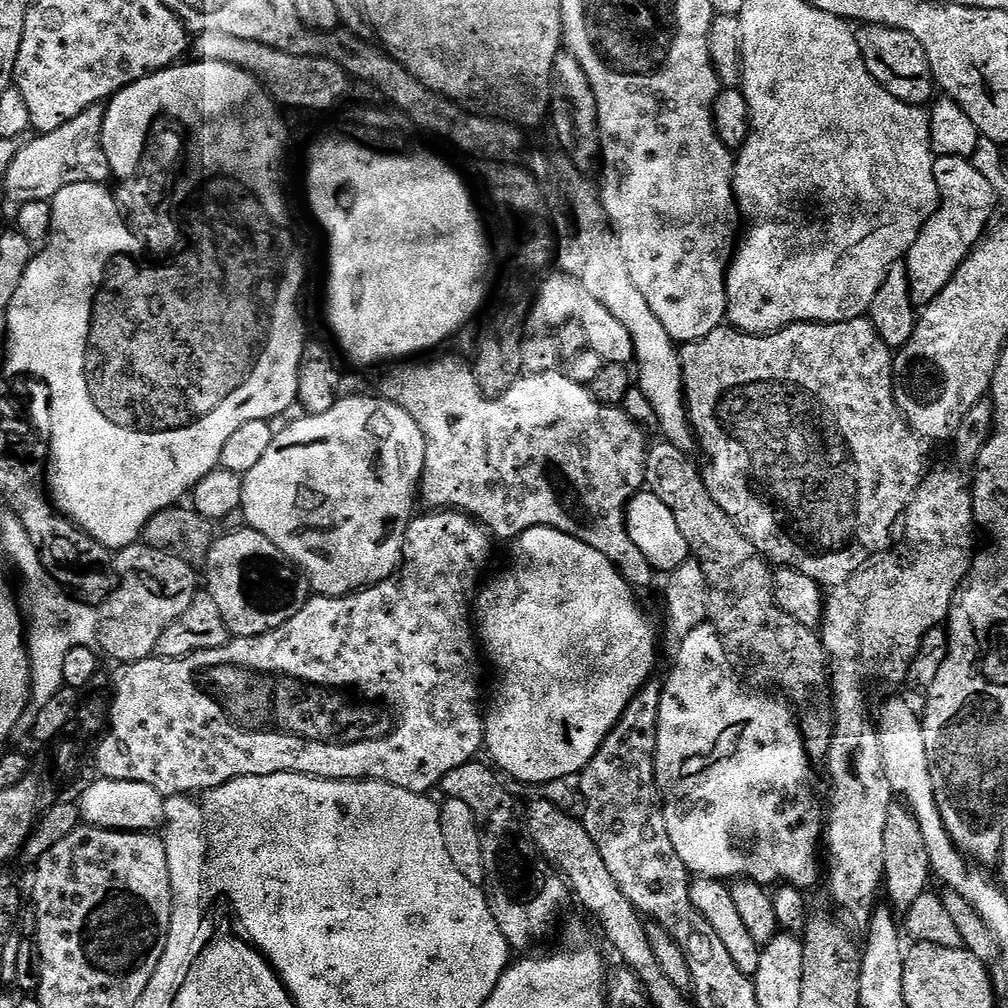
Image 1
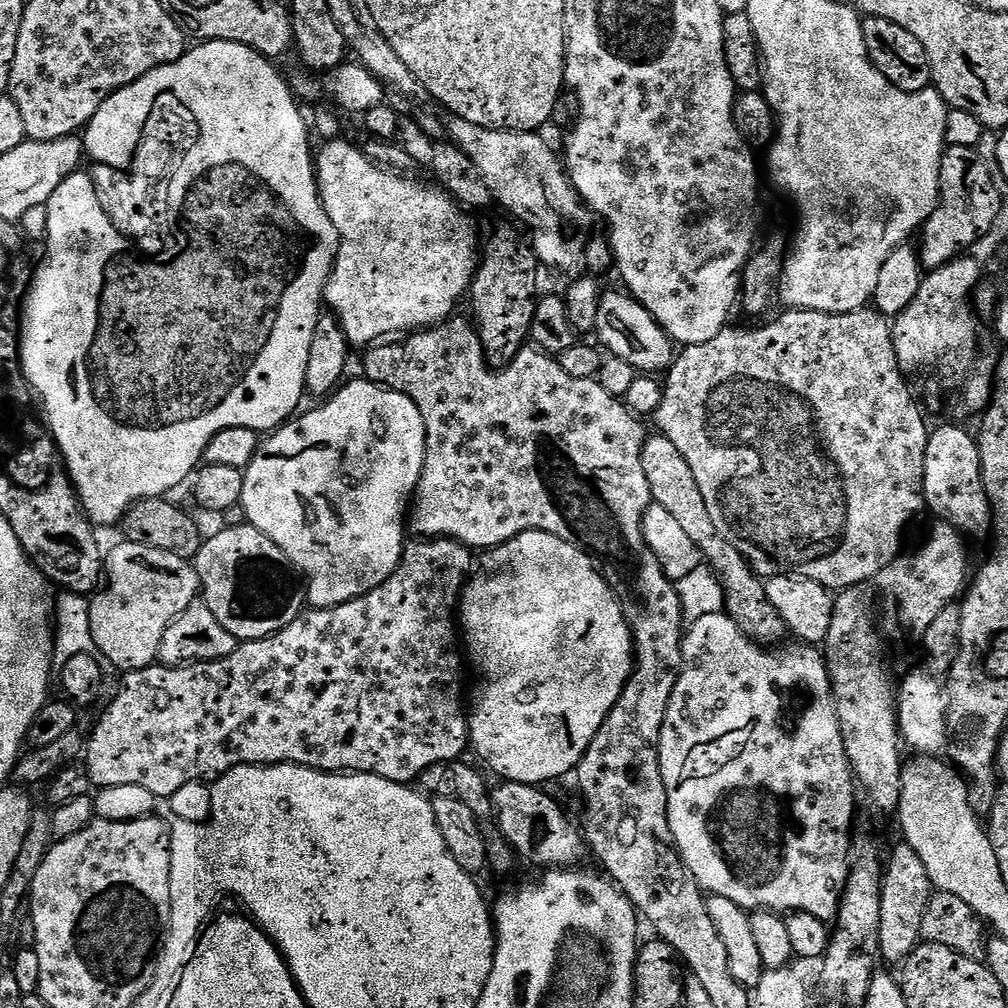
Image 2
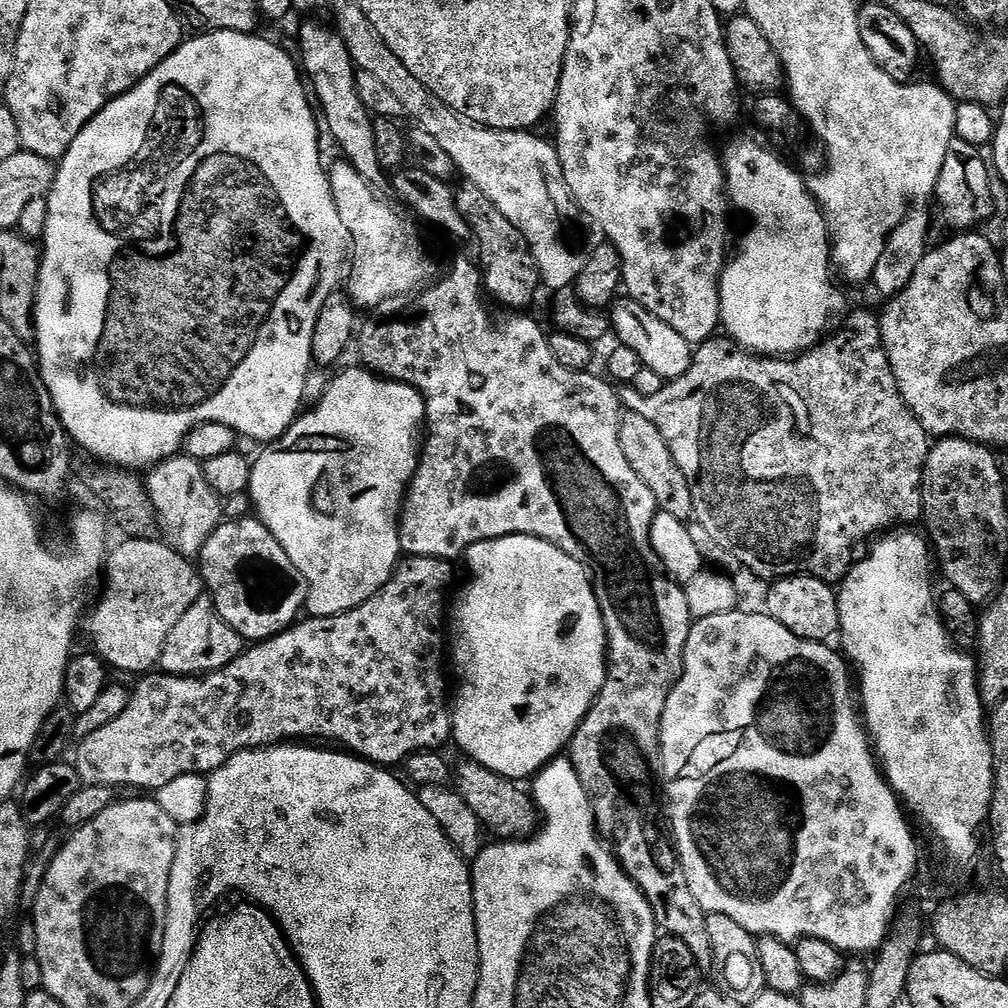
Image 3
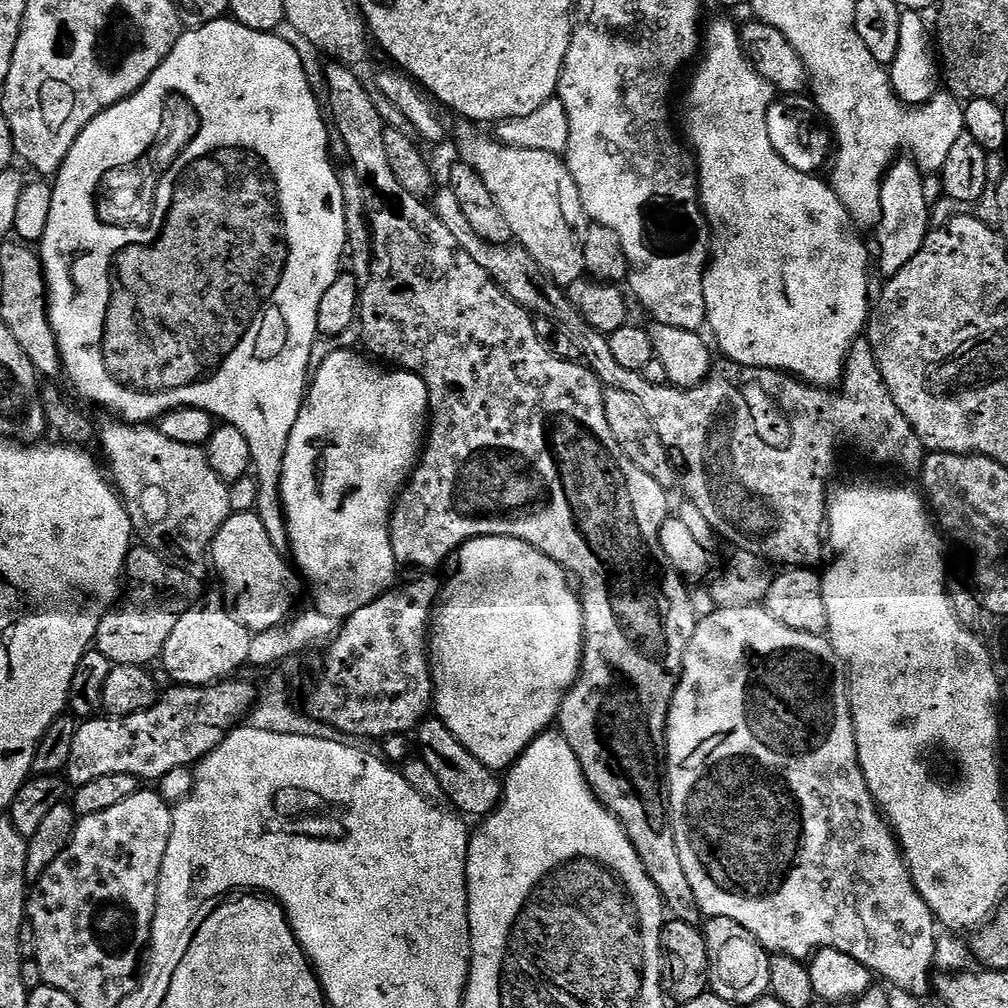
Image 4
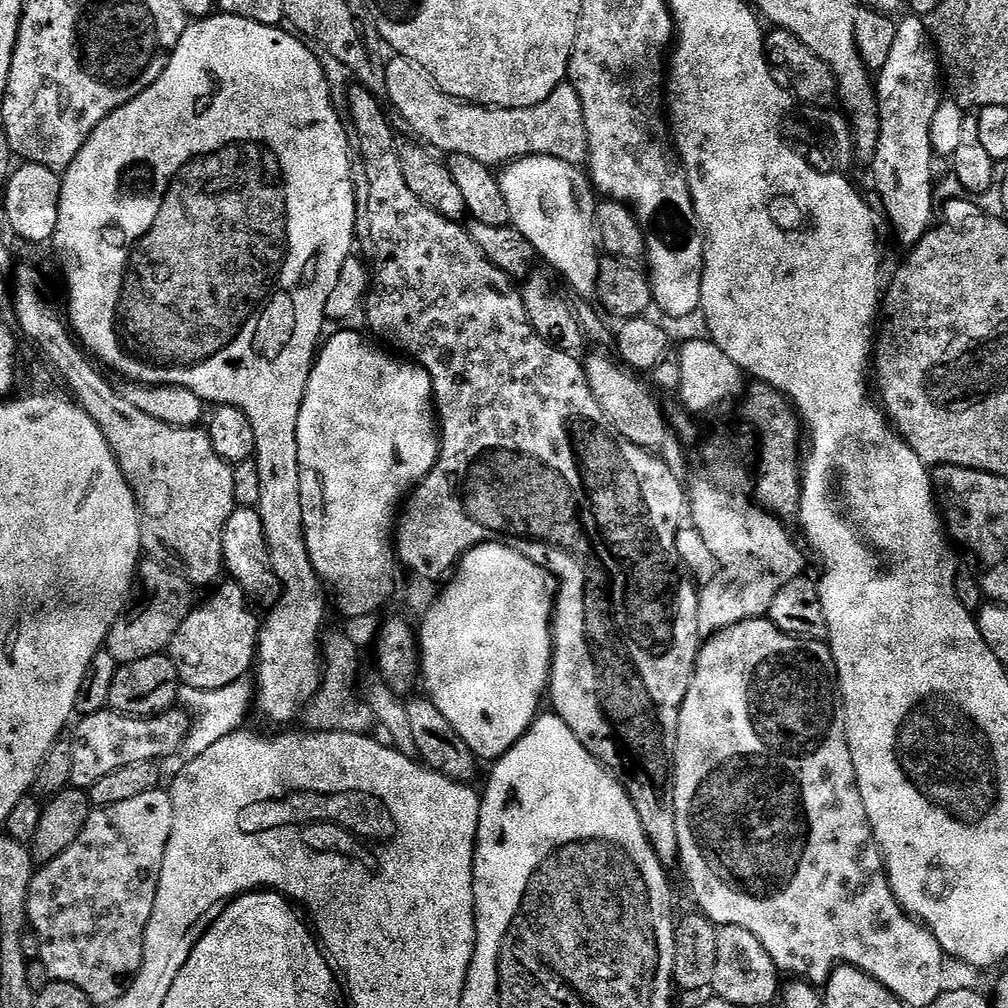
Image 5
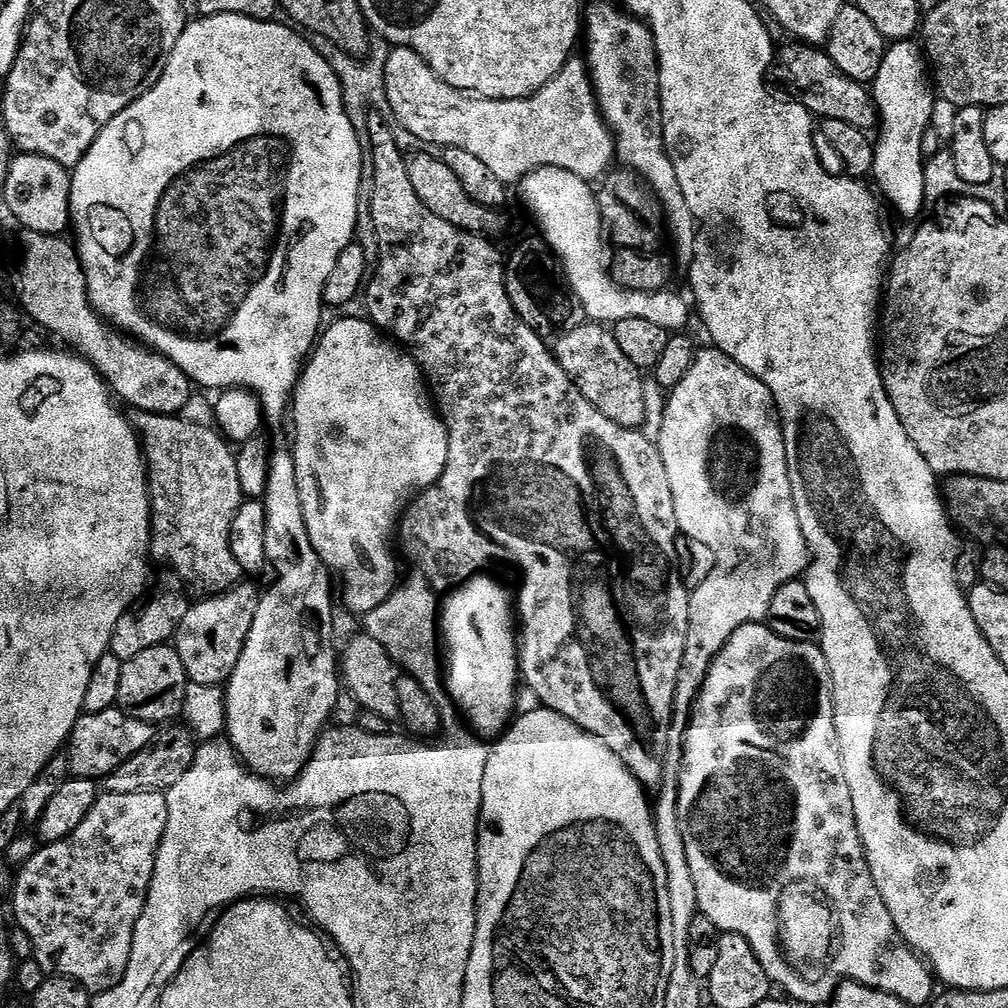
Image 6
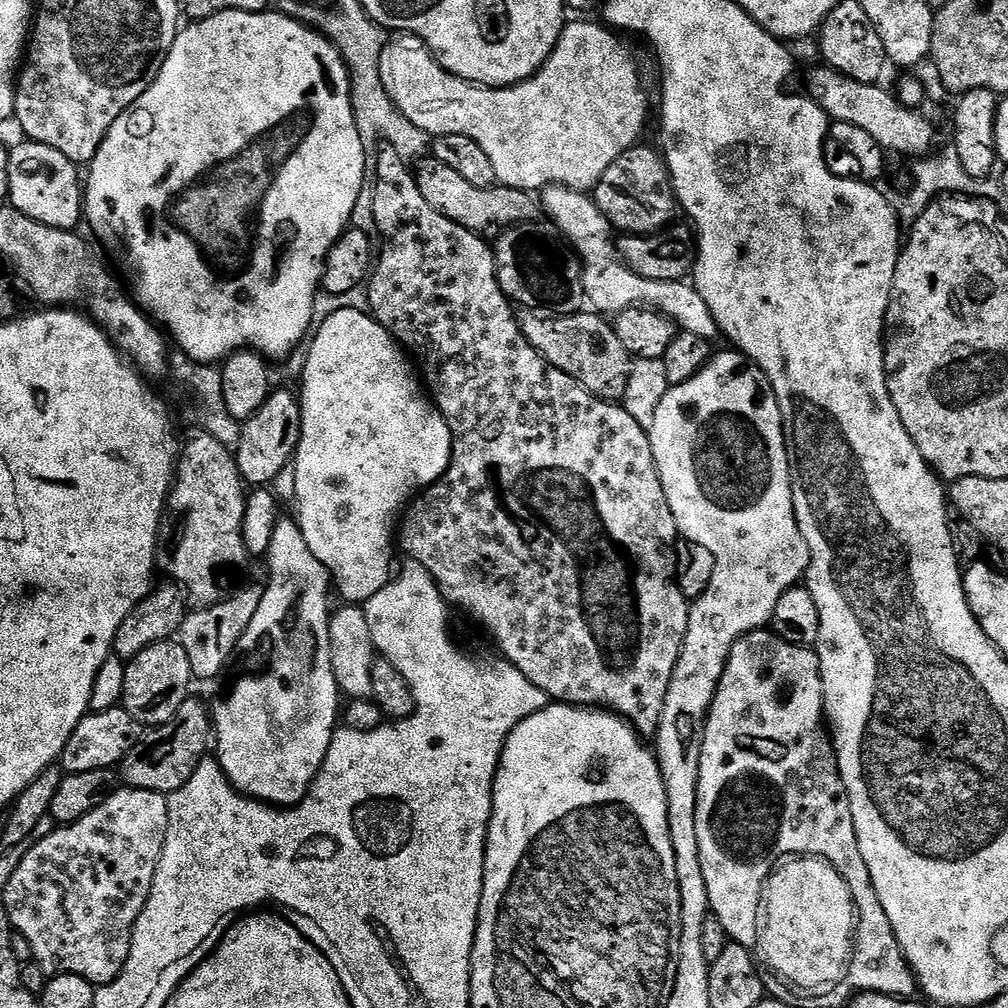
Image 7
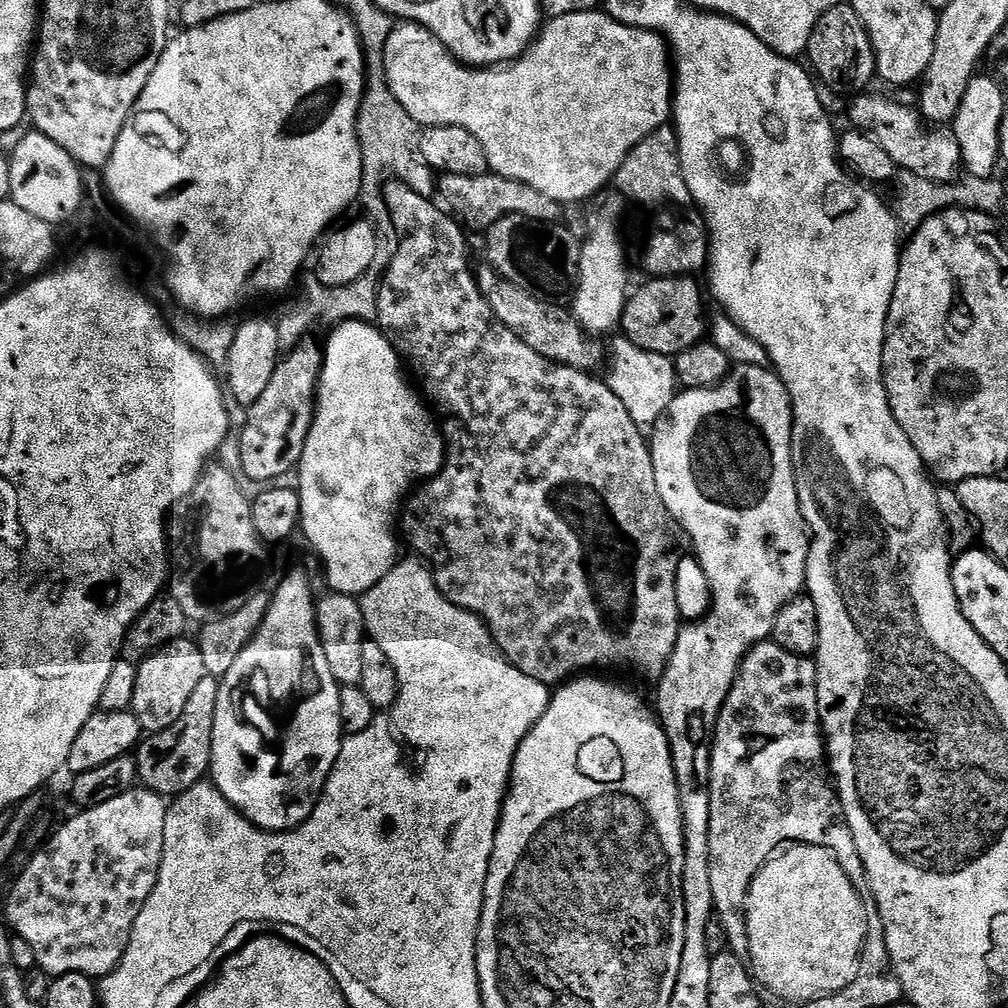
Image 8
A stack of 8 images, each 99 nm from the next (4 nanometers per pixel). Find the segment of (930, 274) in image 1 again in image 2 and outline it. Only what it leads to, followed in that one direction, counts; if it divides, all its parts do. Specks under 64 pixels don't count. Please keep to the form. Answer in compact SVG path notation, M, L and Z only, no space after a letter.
M949 147L940 159L940 205L922 229L924 245L919 245L920 263L925 269L941 268L967 253L972 244L987 235L1001 204L986 162L975 148Z

